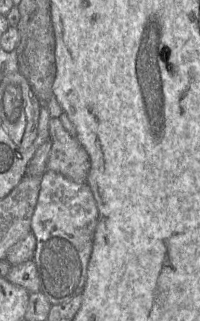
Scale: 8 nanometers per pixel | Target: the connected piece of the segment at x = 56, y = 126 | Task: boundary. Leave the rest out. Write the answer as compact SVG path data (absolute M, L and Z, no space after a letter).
M59 118L49 123L51 150L47 160L47 170L57 172L76 183L86 183L90 169L90 159L78 142L63 127Z

